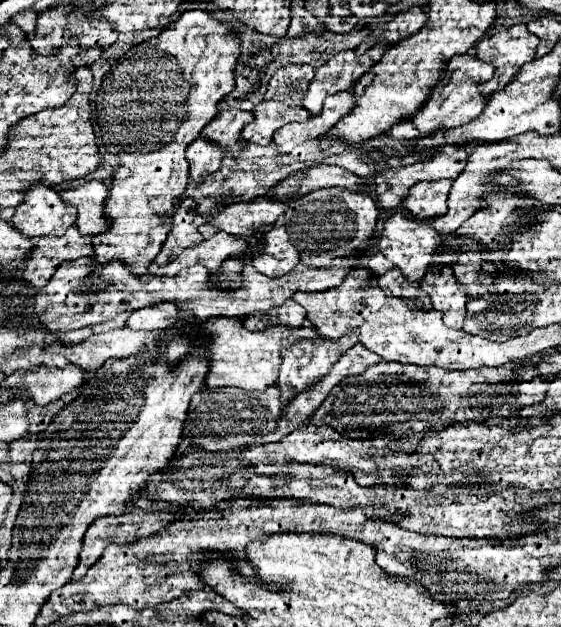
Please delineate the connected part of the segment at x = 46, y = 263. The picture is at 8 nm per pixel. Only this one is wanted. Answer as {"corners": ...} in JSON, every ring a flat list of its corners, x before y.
{"corners":[[74,225,64,237,34,237,32,245,34,253,28,257,24,279,34,287,44,287,60,263,92,255,90,237,82,237]]}

